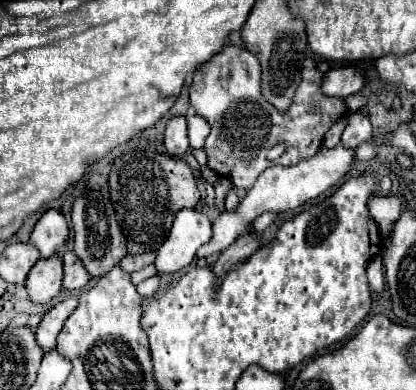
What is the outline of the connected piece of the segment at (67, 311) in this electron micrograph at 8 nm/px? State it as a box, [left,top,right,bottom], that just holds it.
[35,297,77,353]

